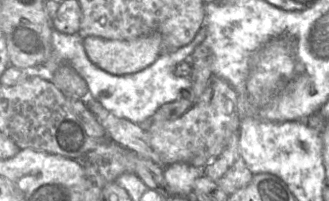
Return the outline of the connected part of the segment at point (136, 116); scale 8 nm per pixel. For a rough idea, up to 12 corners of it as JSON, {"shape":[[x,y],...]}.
{"shape":[[53,29],[51,73],[71,65],[90,95],[140,126],[162,105],[188,98],[191,42],[140,72],[116,76],[89,60],[78,32]]}

